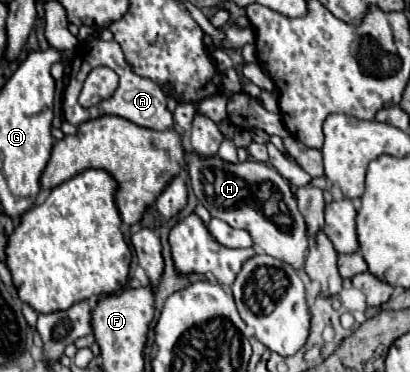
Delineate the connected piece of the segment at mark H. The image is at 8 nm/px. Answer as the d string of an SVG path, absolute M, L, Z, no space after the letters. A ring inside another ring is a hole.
M186 151L186 155L190 157L188 173L194 195L212 217L218 217L236 229L246 229L256 247L266 255L290 263L296 269L304 265L308 249L306 225L298 213L288 181L272 165L250 159L244 163L228 163L220 157L200 157L192 151ZM264 213L276 213L276 225Z

